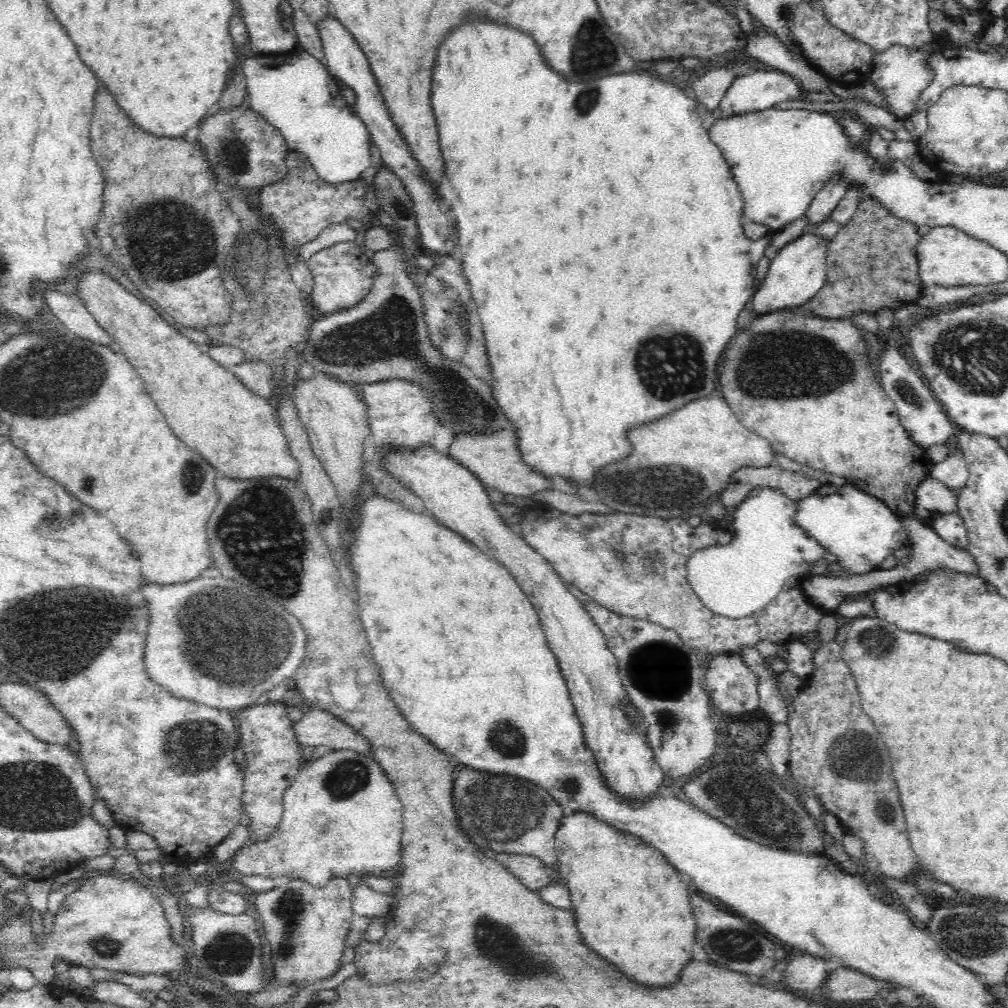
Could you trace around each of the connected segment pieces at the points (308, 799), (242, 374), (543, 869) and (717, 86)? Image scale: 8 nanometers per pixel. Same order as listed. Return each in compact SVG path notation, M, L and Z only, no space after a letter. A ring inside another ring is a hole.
M342 749L330 750L319 759L303 762L296 780L289 784L283 796L283 814L276 832L264 842L247 843L230 861L233 873L239 876L294 876L295 880L324 888L331 879L347 879L350 874L372 875L390 870L400 862L403 806L392 782L376 764L372 754Z
M245 360L236 366L227 368L232 374L235 374L246 388L249 388L256 396L262 396L266 399L272 398L271 383L272 368L269 364L261 360Z
M497 853L496 862L507 868L521 884L532 891L540 891L551 884L548 866L536 856Z
M710 70L694 82L696 98L702 106L705 115L718 108L736 74L732 70Z

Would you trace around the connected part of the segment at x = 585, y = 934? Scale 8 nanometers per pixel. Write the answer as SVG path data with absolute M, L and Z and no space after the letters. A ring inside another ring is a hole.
M573 811L572 814L564 815L560 819L554 840L557 854L555 869L560 872L560 876L564 878L564 884L569 889L572 908L574 908L574 914L576 914L576 924L578 924L578 930L580 930L582 938L584 938L584 942L592 950L596 950L602 958L610 960L614 966L618 966L624 974L628 974L636 982L642 982L642 984L648 984L648 986L668 986L672 982L678 982L678 972L692 958L692 952L694 952L692 948L694 948L694 938L696 938L697 929L693 907L691 906L691 896L688 894L688 886L682 882L682 878L678 875L679 871L666 860L666 857L660 851L645 843L640 837L620 831L620 829L612 827L612 825L586 811Z

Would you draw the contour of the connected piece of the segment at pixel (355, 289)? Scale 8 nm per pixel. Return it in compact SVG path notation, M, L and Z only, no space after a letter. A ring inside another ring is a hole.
M357 241L339 242L316 252L307 260L308 268L313 276L313 291L310 296L314 306L325 315L337 313L338 310L354 308L364 300L364 296L372 290L374 278L378 274L376 263L372 258L362 254Z

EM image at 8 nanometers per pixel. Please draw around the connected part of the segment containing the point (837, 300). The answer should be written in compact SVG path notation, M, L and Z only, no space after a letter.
M864 194L854 216L828 244L826 282L800 310L808 308L823 319L851 319L862 312L875 314L884 308L915 304L923 290L916 256L920 238L918 225L892 215L878 200Z

